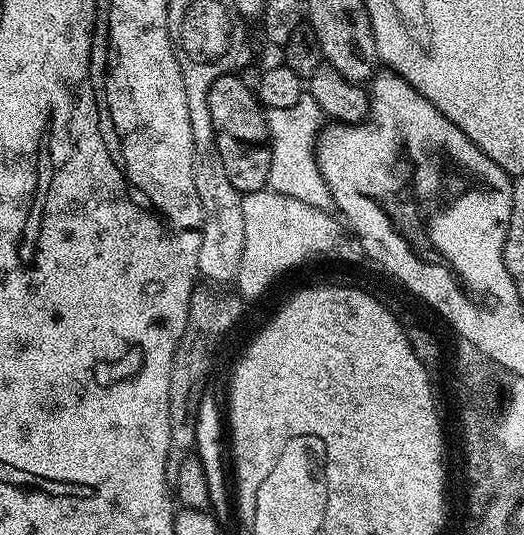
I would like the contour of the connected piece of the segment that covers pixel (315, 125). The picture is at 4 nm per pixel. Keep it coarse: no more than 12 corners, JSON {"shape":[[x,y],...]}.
{"shape":[[309,97],[266,108],[272,191],[321,208],[331,190],[315,160],[325,126]]}

